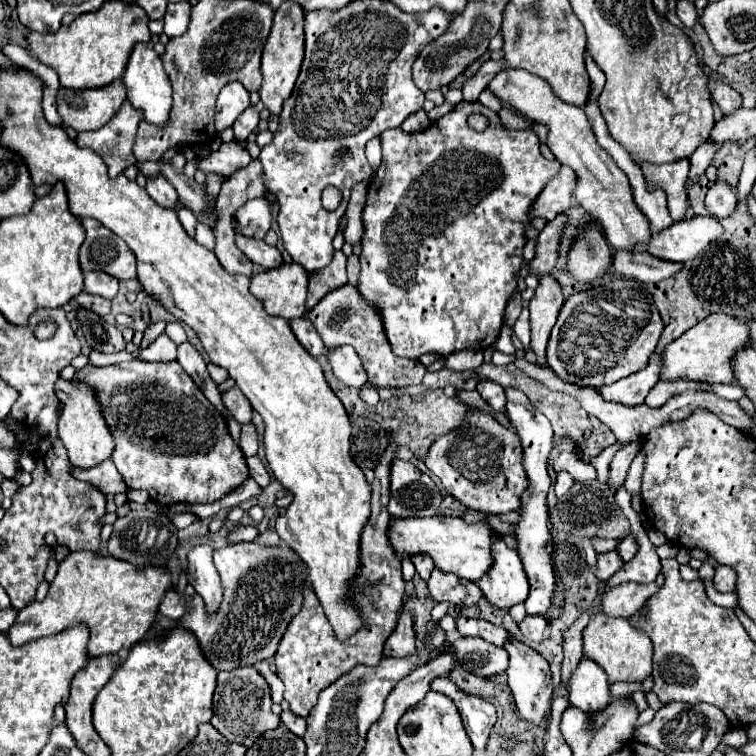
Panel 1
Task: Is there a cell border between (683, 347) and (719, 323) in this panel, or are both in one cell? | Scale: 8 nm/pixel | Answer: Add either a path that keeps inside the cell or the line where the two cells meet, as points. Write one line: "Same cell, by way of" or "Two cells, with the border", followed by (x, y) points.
Same cell, by way of (704, 341)

